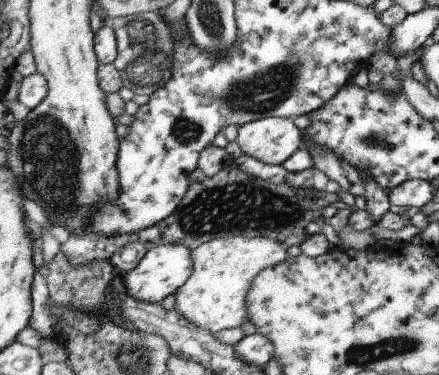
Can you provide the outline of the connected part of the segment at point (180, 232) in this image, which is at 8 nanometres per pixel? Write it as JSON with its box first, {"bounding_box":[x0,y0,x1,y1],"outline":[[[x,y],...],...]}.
{"bounding_box":[61,160,340,263],"outline":[[[234,160],[223,163],[222,169],[211,178],[199,167],[192,173],[187,195],[170,216],[150,228],[135,234],[120,236],[99,236],[85,231],[86,237],[70,237],[61,243],[61,252],[82,259],[84,263],[110,261],[115,251],[123,249],[126,243],[184,244],[188,249],[196,249],[210,240],[228,236],[246,238],[265,237],[280,240],[286,247],[299,246],[308,236],[323,231],[322,209],[330,203],[340,201],[338,195],[319,190],[304,191],[288,183],[275,185],[270,180],[262,180],[242,172]]]}

